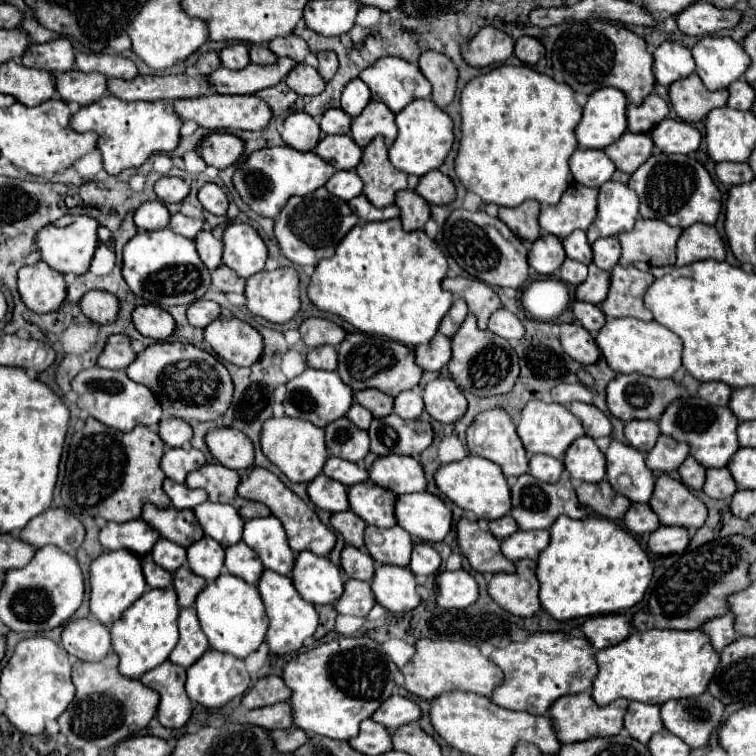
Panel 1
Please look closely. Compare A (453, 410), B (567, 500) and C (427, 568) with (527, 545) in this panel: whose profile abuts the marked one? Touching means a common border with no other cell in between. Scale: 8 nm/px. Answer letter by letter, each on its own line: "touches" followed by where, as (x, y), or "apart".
A: apart
B: touches (533, 530)
C: apart

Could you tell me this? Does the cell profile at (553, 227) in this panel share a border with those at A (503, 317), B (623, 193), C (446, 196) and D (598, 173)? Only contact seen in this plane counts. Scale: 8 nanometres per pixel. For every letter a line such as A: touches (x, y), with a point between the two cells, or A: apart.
A: apart
B: touches (597, 210)
C: apart
D: touches (586, 185)

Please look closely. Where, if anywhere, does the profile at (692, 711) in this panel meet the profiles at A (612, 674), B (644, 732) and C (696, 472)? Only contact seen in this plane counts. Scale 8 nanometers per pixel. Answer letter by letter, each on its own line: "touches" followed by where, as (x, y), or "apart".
A: touches (683, 698)
B: touches (660, 717)
C: apart

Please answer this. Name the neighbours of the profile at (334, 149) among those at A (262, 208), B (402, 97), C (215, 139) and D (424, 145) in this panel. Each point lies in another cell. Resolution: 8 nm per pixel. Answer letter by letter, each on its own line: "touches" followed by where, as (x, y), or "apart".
A: touches (325, 160)
B: apart
C: apart
D: apart

